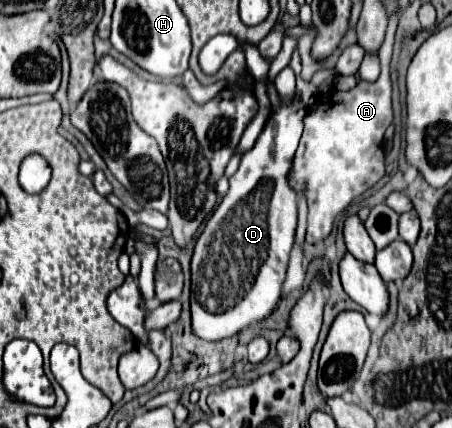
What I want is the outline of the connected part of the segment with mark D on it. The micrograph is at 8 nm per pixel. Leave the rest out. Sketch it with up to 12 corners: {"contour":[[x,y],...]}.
{"contour":[[295,72],[191,262],[193,332],[263,320],[297,228]]}

